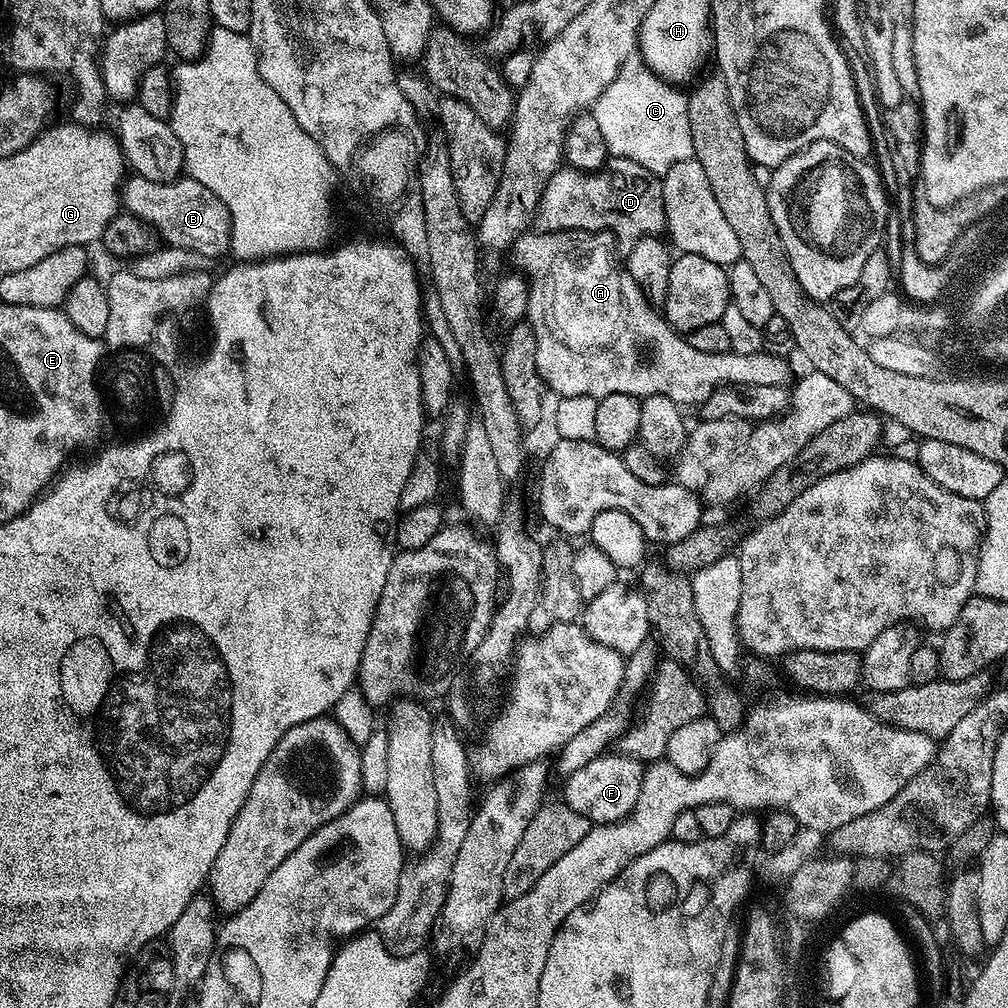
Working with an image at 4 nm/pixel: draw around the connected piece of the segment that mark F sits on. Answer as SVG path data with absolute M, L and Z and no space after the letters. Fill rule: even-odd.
M615 754L596 756L582 770L567 777L564 788L563 803L582 815L593 825L613 824L626 818L634 810L638 796L642 790L645 765L632 756Z

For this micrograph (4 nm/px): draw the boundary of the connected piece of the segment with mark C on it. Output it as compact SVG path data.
M639 54L621 64L614 80L596 100L594 115L609 153L621 160L638 162L655 176L663 178L678 162L693 159L687 95L653 72Z

